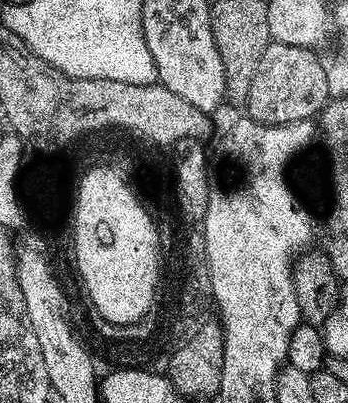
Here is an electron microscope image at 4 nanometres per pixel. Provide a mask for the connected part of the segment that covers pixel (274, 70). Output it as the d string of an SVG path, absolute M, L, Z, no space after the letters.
M275 41L267 48L245 102L245 108L252 113L248 114L256 122L262 123L262 121L265 121L266 126L288 125L294 121L310 121L316 115L322 114L323 106L327 104L331 97L329 91L330 79L328 77L328 66L323 65L322 59L315 53L318 52L314 48L306 49L300 45L290 45L280 41Z

